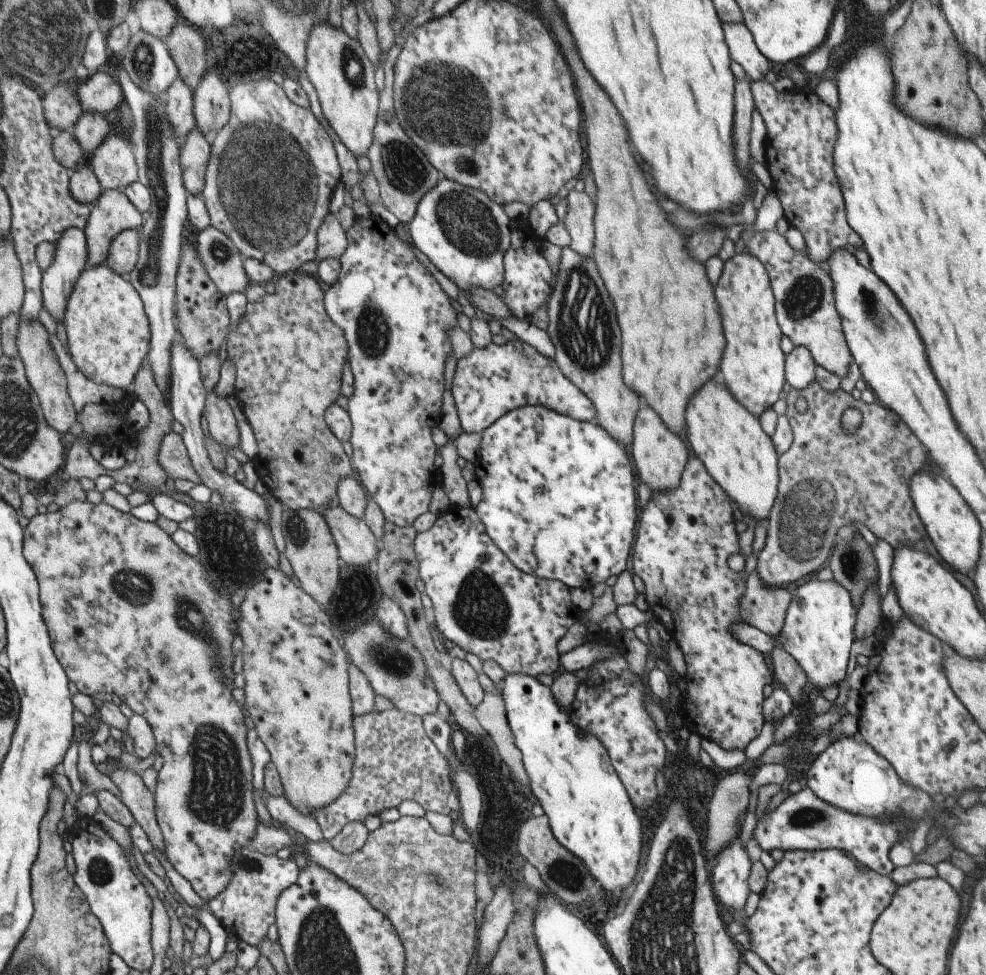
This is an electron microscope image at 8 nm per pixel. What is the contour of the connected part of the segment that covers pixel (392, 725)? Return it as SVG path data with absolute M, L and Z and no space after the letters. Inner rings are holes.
M389 708L352 718L354 762L351 777L342 794L325 809L310 812L329 841L349 822L362 822L367 815L397 807L403 800L413 800L423 810L447 815L447 796L451 792L451 768L425 735L422 718Z

